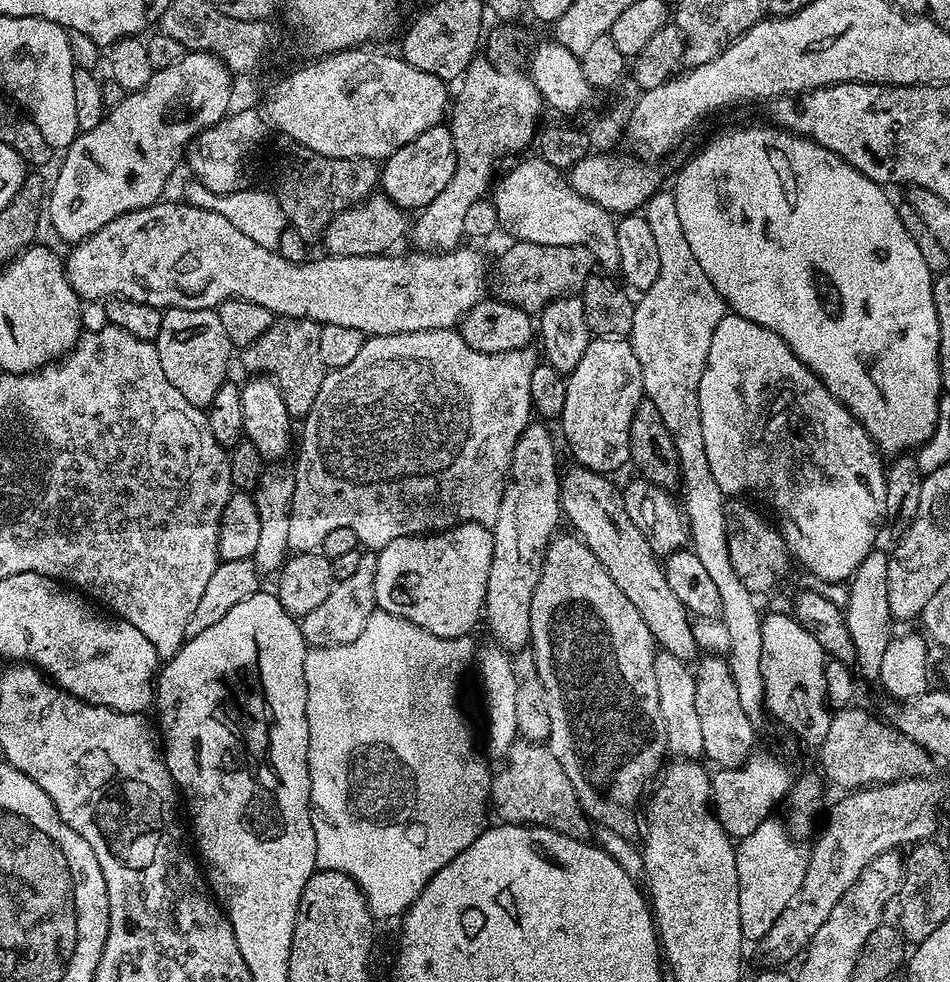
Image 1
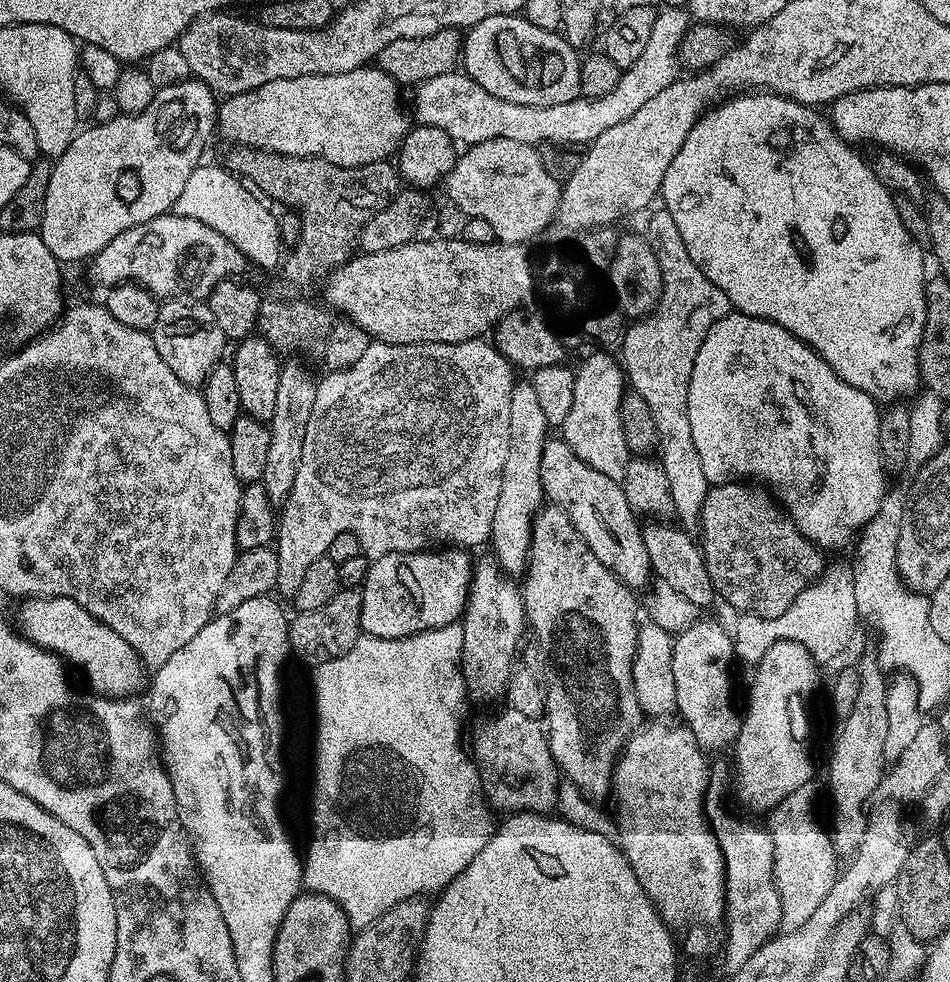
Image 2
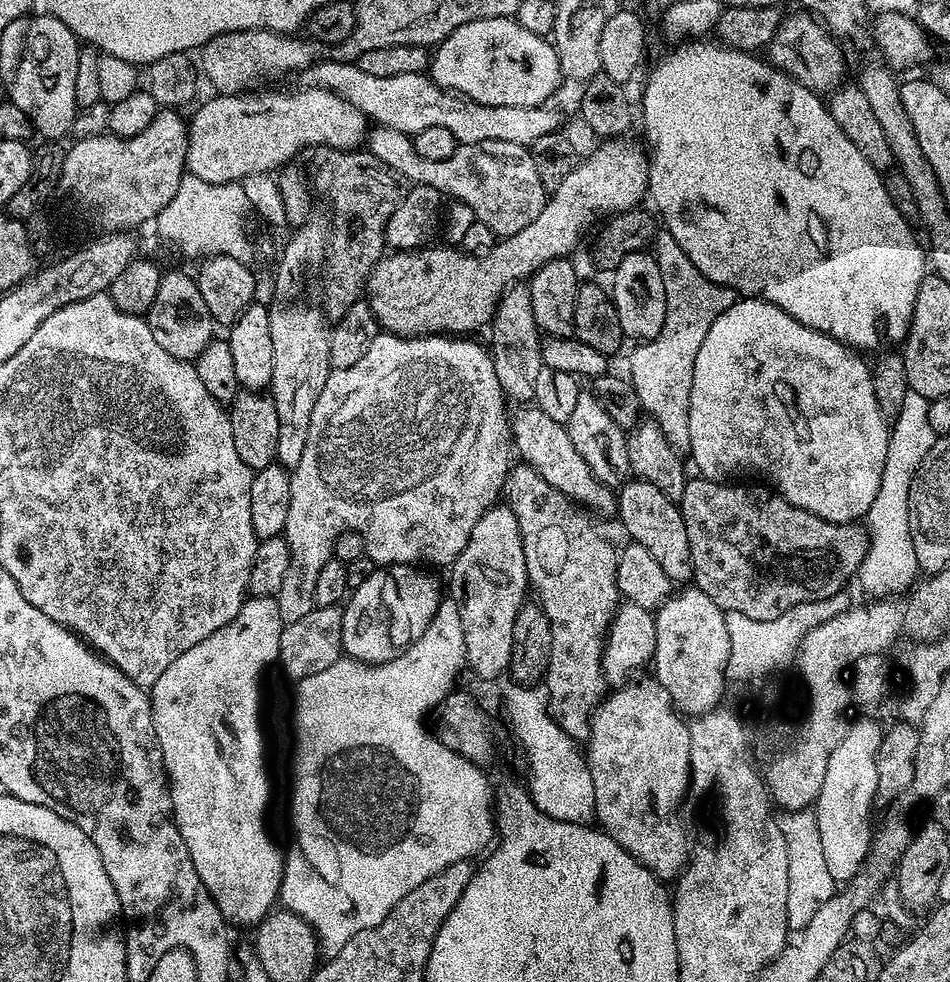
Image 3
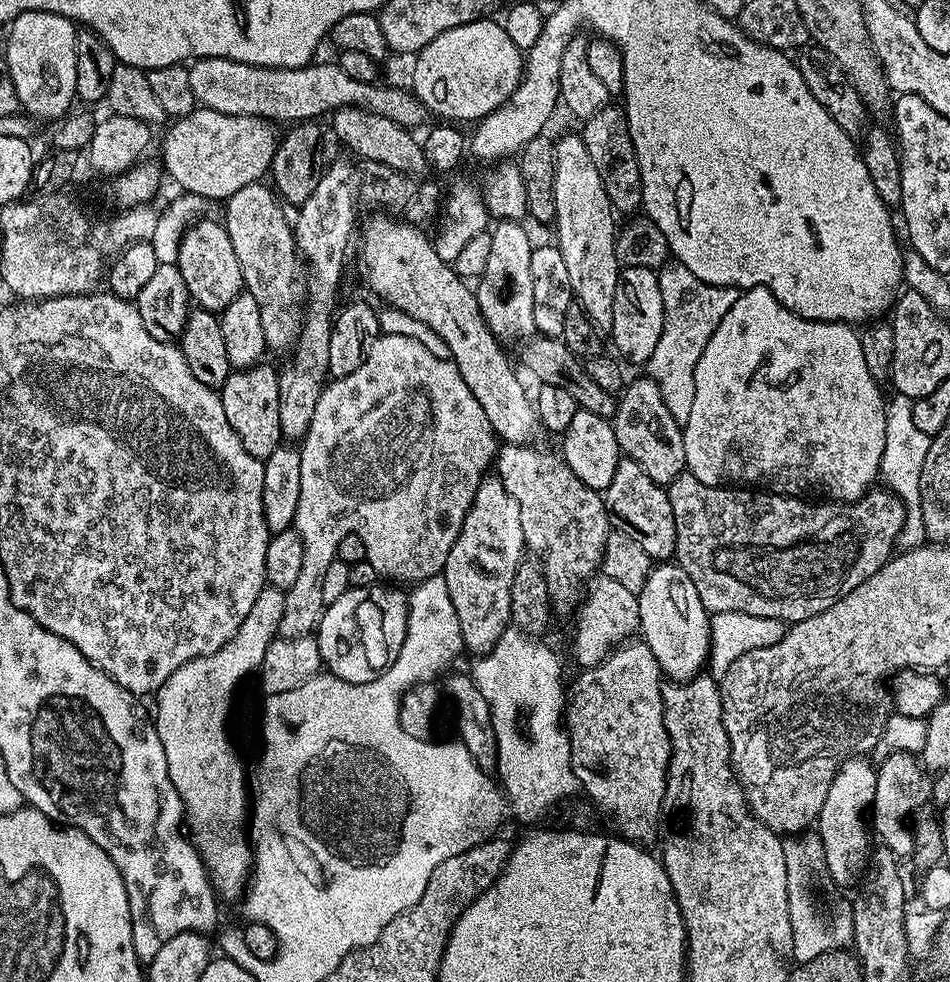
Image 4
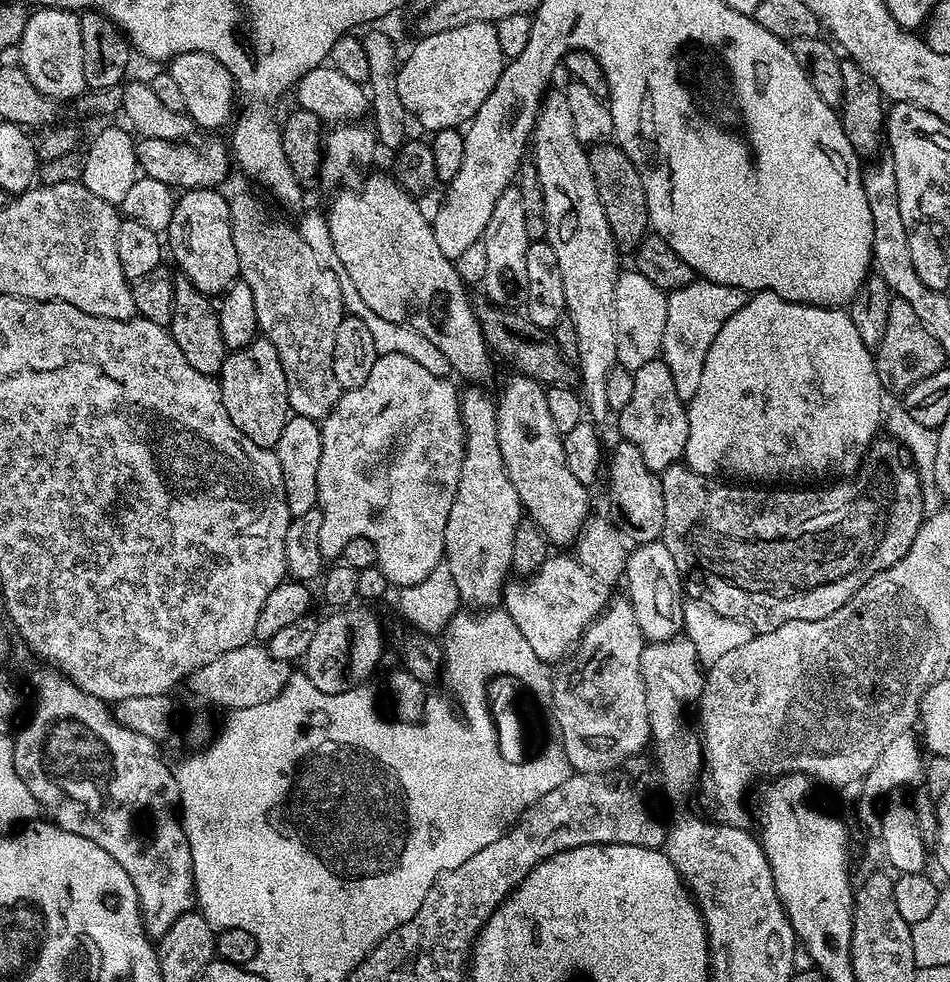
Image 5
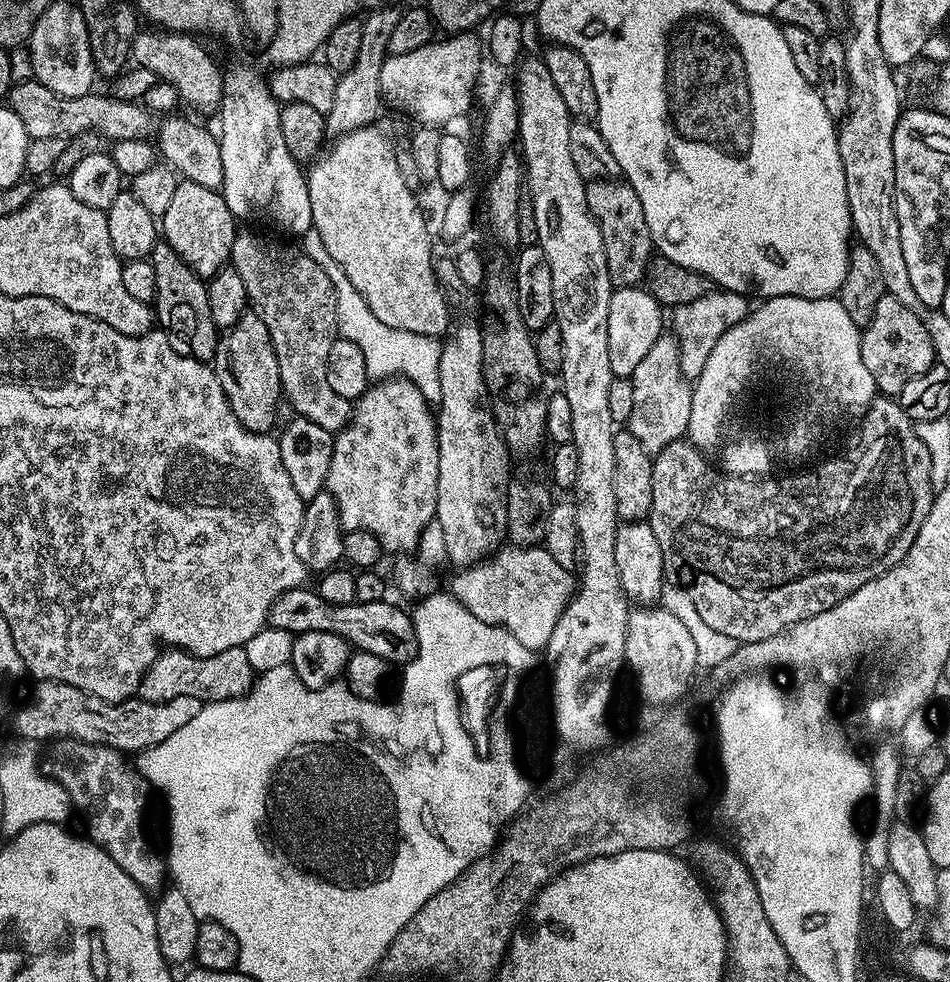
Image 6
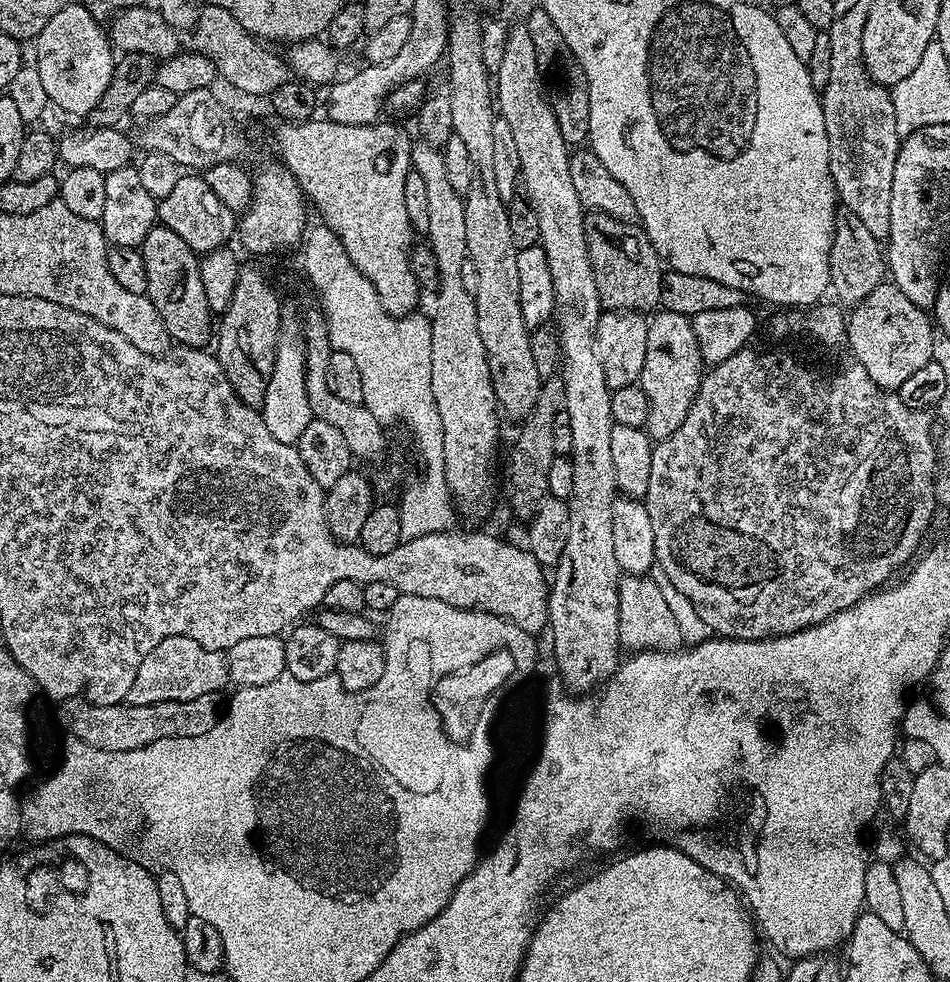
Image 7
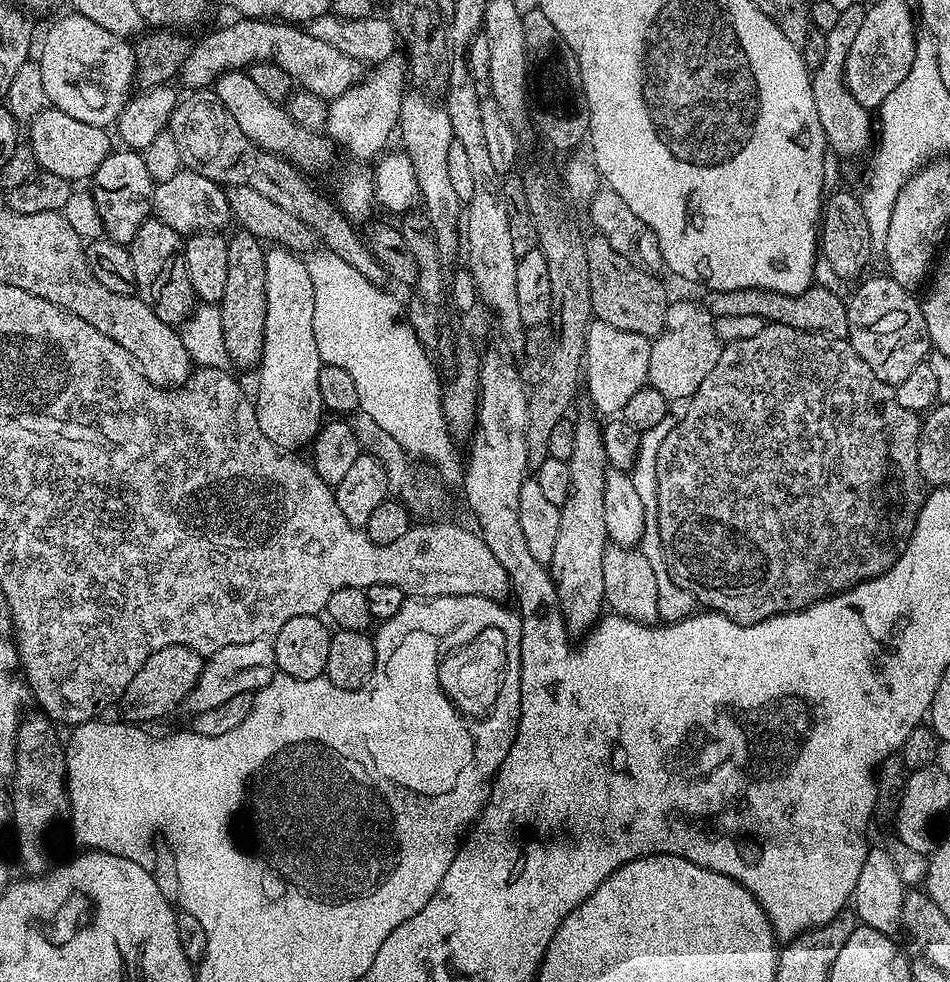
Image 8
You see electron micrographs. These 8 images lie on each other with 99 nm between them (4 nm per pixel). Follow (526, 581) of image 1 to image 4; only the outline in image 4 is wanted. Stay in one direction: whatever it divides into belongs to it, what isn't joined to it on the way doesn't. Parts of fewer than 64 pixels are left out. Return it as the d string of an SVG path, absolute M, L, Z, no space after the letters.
M496 220L491 225L490 258L486 261L486 270L474 284L476 301L482 310L482 318L488 323L496 339L501 342L516 339L519 341L536 332L534 326L534 274L530 270L530 254L534 247L534 240L528 237L524 226L519 220Z

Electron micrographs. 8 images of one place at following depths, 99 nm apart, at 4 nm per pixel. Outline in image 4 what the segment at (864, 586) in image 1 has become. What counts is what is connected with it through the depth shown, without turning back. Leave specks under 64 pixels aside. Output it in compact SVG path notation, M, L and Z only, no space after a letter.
M864 758L848 760L835 775L826 794L816 830L823 846L822 866L831 880L842 888L855 887L865 875L872 845L872 836L866 819L868 809L877 790L876 768Z

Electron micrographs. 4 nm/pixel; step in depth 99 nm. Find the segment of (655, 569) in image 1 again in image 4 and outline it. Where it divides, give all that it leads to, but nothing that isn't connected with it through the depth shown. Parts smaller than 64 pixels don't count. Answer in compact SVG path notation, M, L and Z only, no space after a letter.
M380 214L384 216L372 216L368 221L363 221L362 231L358 236L358 244L360 240L360 260L364 263L364 276L368 279L368 284L373 288L374 291L377 292L378 295L384 299L383 303L390 308L397 308L398 310L402 310L406 314L410 314L410 318L418 318L418 322L426 322L426 326L430 326L430 330L434 330L434 334L438 334L438 338L442 338L442 342L446 342L446 346L448 347L448 355L453 364L458 366L458 370L462 374L462 378L466 378L466 386L470 386L470 392L474 394L474 398L478 398L478 404L482 406L482 410L486 413L486 418L490 418L490 426L493 430L496 431L497 437L504 444L531 444L537 438L536 435L541 435L542 425L540 422L540 415L536 413L536 406L533 400L533 397L528 396L528 392L524 389L524 384L522 381L516 377L516 372L512 369L512 364L508 361L508 356L504 353L505 345L501 343L501 341L496 339L495 334L490 330L490 326L484 319L482 318L482 310L478 306L478 302L476 301L475 291L471 287L468 288L465 281L457 274L455 267L450 266L449 261L443 260L442 258L438 258L438 250L436 249L435 243L431 239L428 240L423 231L421 229L414 227L414 225L405 222L403 219L400 220L391 220L391 215L388 214Z

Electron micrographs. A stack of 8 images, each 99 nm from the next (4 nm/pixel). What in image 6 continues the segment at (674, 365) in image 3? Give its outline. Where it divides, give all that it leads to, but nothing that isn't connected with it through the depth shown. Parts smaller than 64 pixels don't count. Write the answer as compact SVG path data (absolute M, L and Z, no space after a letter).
M713 290L694 302L686 302L671 309L670 328L680 347L682 374L687 380L695 382L700 377L706 367L706 360L710 358L710 352L718 343L718 338L722 338L722 334L726 334L732 326L738 326L738 322L748 317L749 311L749 297L723 290Z

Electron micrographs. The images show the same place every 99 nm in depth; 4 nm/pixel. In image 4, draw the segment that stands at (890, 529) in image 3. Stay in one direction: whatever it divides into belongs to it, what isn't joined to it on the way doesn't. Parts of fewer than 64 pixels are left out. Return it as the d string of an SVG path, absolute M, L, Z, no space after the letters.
M899 394L887 401L886 414L886 446L882 446L882 462L879 479L885 480L887 491L892 492L904 503L904 521L898 541L901 549L919 548L928 540L926 526L922 522L920 509L920 483L922 482L922 466L926 462L926 454L932 445L932 437L922 434L914 422L914 410L910 398Z

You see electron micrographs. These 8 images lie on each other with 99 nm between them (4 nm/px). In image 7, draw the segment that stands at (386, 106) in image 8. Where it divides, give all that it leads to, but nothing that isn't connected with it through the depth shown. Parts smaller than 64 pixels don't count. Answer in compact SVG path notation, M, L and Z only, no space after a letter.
M413 24L410 26L410 38L406 38L406 46L398 50L395 58L389 58L387 62L377 64L365 63L361 72L348 76L344 81L333 83L327 89L328 112L327 119L342 124L375 124L380 112L380 104L387 101L388 96L394 89L407 81L421 77L431 64L440 64L442 57L437 54L434 48L428 46L428 40L422 32L418 32Z

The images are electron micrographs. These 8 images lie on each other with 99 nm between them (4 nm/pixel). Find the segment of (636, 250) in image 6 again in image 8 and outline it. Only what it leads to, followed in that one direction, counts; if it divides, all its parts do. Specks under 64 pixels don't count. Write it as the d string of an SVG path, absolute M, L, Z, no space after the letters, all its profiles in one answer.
M599 234L589 235L584 241L586 250L586 270L590 274L590 302L592 315L602 322L610 322L610 326L618 326L618 330L630 330L630 334L642 334L655 338L664 328L666 310L670 303L670 295L664 284L653 273L644 271L639 264L632 263L606 238Z

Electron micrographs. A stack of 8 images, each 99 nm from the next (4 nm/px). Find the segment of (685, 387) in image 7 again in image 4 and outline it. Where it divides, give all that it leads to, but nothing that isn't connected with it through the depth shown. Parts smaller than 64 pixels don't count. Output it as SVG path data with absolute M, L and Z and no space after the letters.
M640 374L637 380L629 379L619 393L616 401L616 415L611 417L614 438L618 438L618 446L625 457L632 459L650 476L654 482L667 486L674 478L686 471L686 442L682 425L670 415L670 409L662 398L662 390L658 390L658 382L654 382L646 374Z

